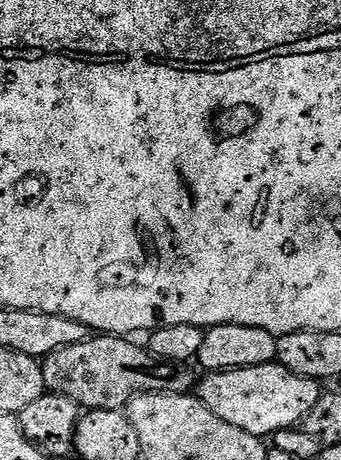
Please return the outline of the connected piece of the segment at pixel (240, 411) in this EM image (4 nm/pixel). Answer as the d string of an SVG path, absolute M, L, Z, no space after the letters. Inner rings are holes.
M273 362L242 370L207 373L197 383L194 392L209 410L222 418L222 422L230 422L230 426L238 426L238 430L246 430L246 434L271 438L278 432L303 425L314 406L318 406L322 384L318 380L302 378L286 370L286 366Z

